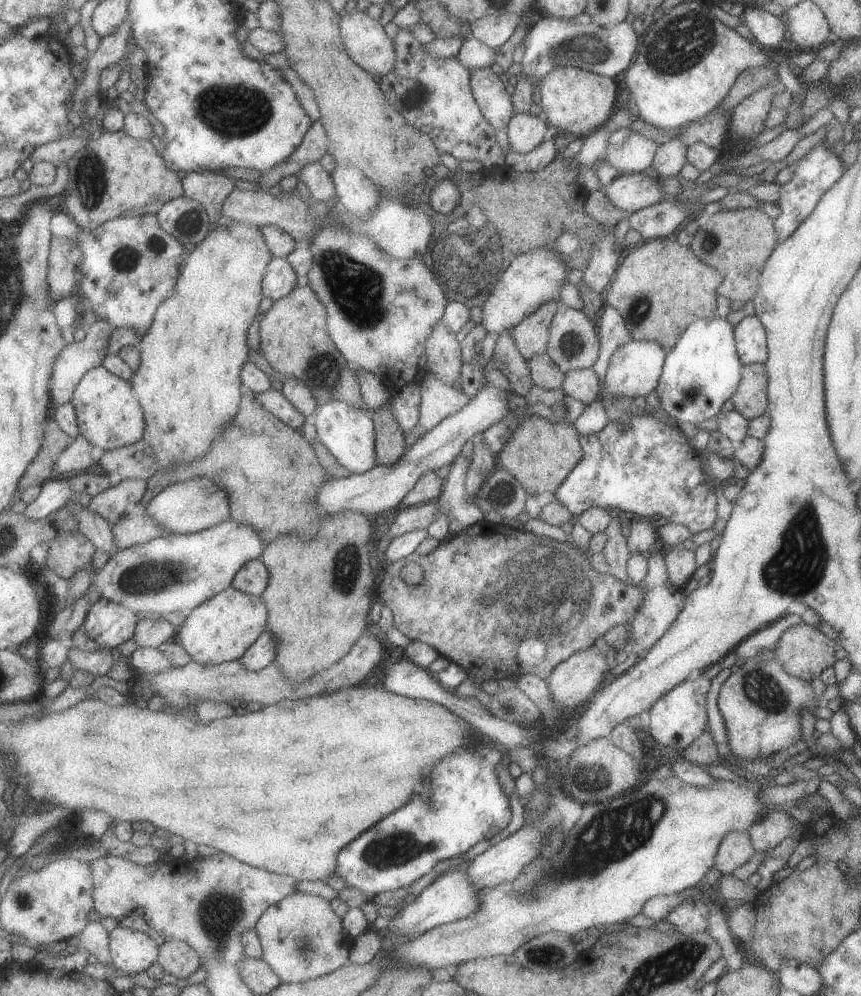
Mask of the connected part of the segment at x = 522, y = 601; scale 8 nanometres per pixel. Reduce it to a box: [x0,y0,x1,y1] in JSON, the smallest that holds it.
[376,521,644,683]

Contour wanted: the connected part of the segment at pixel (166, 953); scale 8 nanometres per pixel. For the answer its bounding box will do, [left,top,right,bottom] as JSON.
[158,941,202,979]

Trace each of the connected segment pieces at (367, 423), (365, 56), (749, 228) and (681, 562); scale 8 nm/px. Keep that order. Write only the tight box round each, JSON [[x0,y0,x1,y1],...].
[[312,399,377,474],[340,8,396,76],[690,209,776,303],[663,548,697,589]]

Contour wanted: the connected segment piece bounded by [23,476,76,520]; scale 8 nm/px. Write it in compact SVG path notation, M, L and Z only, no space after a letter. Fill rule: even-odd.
M53 476L44 478L41 495L32 504L27 505L24 514L30 520L45 519L51 512L61 510L76 493L68 486L68 480L57 480Z

